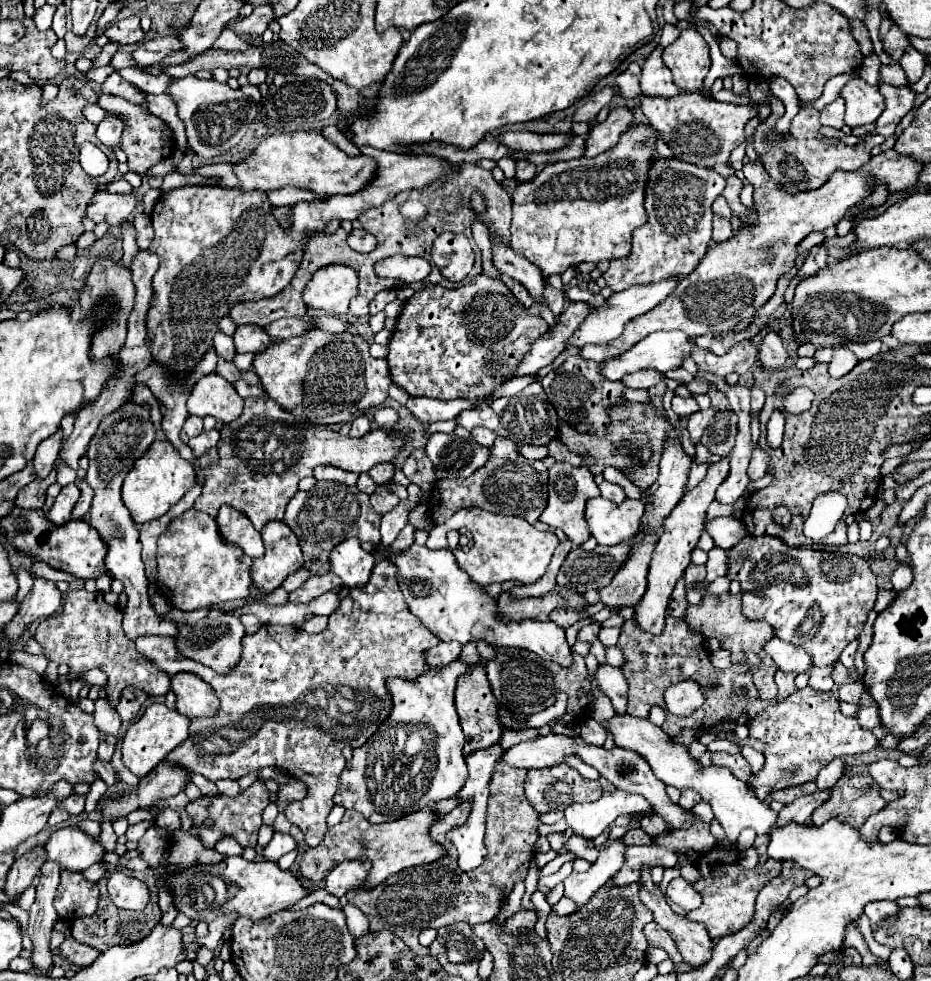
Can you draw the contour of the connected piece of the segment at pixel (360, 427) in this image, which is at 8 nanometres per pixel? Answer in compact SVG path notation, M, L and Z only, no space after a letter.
M360 415L352 421L352 429L350 429L350 435L352 437L360 437L360 435L366 435L370 431L370 419L366 415Z

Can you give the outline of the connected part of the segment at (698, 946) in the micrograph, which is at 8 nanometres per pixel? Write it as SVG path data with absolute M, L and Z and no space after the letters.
M640 869L640 899L642 903L654 913L654 921L670 933L676 947L682 953L682 959L690 965L702 965L710 957L712 939L708 937L708 931L702 923L688 921L686 917L674 913L666 899L662 897L658 885L654 885L650 877L650 869Z

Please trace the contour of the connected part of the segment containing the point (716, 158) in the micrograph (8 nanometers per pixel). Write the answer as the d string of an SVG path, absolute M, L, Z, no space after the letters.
M680 93L680 97L644 97L642 113L648 117L650 125L664 135L666 145L672 149L674 157L700 167L714 167L716 163L728 163L734 147L744 141L744 125L750 117L758 115L752 105L718 103L712 97L696 93Z

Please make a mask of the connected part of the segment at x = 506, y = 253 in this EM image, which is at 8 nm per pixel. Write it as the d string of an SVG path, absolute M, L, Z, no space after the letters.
M492 245L492 251L494 251L494 265L502 275L510 275L514 281L524 285L534 303L544 301L544 279L536 265L524 261L524 257L512 253L512 249L506 245Z

